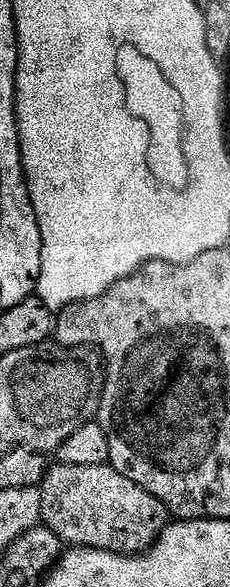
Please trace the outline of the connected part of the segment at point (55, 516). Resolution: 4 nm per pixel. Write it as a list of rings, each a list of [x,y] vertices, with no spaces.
[[[59,464],[53,465],[49,469],[47,478],[44,479],[40,491],[40,515],[43,525],[48,529],[53,530],[61,540],[61,543],[67,544],[72,548],[87,548],[90,550],[105,550],[111,554],[122,554],[125,556],[135,556],[145,553],[152,549],[158,541],[158,535],[161,533],[162,525],[160,526],[161,507],[154,504],[153,499],[148,495],[141,486],[136,486],[134,480],[130,480],[126,476],[119,474],[111,464],[103,466],[62,466]]]

